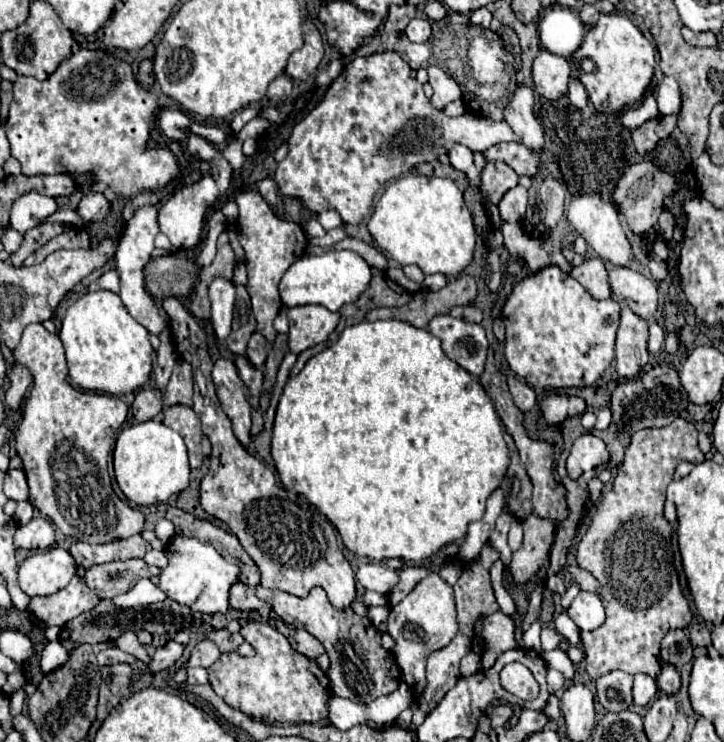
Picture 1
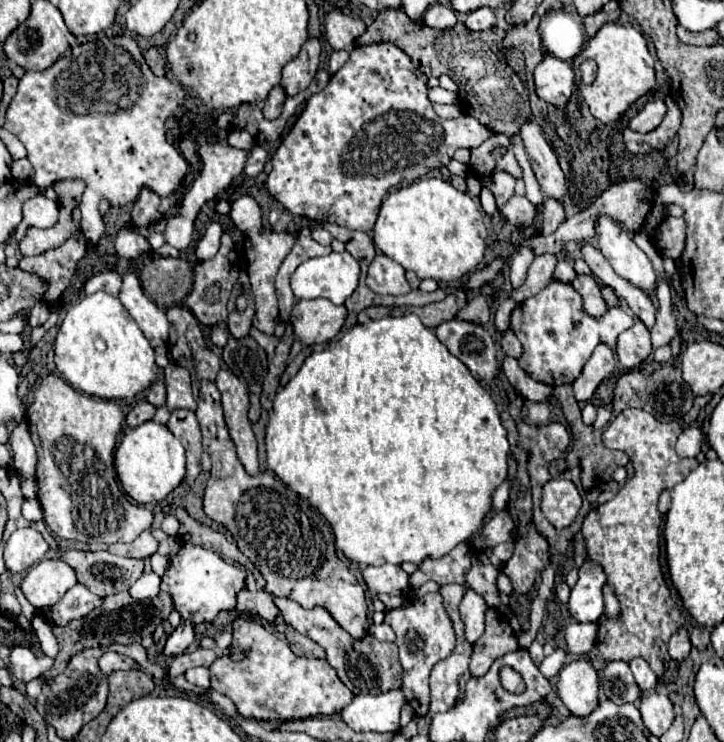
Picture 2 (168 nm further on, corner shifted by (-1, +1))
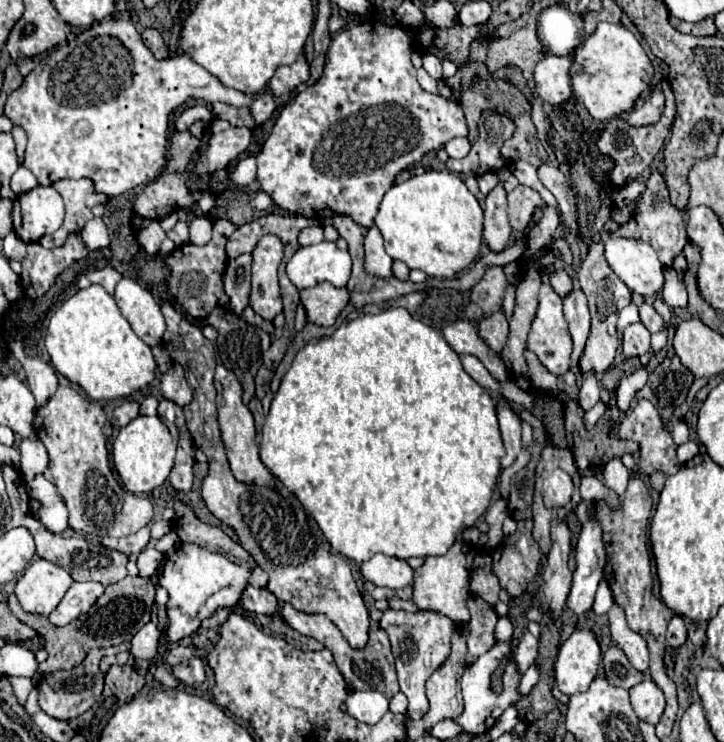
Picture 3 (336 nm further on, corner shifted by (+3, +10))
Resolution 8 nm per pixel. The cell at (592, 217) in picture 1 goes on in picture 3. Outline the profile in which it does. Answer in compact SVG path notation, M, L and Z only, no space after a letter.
M608 236L604 242L604 254L608 266L632 292L654 296L662 288L662 264L648 242Z

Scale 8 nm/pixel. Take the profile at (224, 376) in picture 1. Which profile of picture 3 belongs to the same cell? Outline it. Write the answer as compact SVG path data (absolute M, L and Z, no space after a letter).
M216 366L214 380L216 380L216 386L218 386L218 396L220 396L218 422L220 422L220 432L222 432L222 440L224 440L224 446L226 446L226 454L228 454L228 460L230 460L232 474L240 482L274 486L274 476L270 474L270 470L262 464L262 460L258 456L258 446L254 442L254 438L256 438L254 418L252 418L250 410L242 404L242 386L240 386L238 378L234 376L234 372L226 370L224 366Z

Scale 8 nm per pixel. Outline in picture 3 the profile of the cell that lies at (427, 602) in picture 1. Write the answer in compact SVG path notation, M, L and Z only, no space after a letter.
M388 608L380 620L380 628L386 630L386 634L392 642L400 692L404 692L408 698L408 716L410 718L422 718L428 712L428 698L426 698L424 684L426 684L426 678L450 654L450 636L454 630L454 622L436 610L404 612L404 610Z

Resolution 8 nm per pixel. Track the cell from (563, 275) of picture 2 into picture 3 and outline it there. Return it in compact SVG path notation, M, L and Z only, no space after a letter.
M558 268L558 270L554 270L550 274L550 284L564 298L570 292L570 288L572 288L572 278L568 276L568 272L564 268Z

